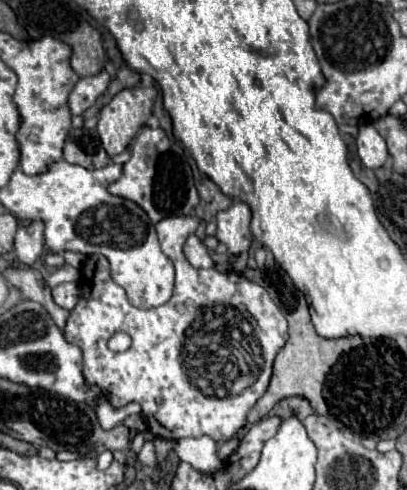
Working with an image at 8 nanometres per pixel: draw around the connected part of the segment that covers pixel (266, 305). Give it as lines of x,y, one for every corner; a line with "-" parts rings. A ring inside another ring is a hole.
170,216
156,224
158,240
162,252
176,266
176,286
172,298
150,310
138,310
126,298
126,292
110,278
110,262
98,256
86,256
80,270
80,290
82,298
72,310
64,336
68,342
76,344
84,354
84,378
90,386
102,388
106,400
114,408
124,408
130,402
138,402
142,406
142,414
146,416
146,424
150,432
156,422
164,426
168,432
152,432
156,438
180,440
190,436
210,436
216,442
226,442
246,424
248,410
256,404
256,400
266,392
272,362
282,344
286,342
286,318
272,302
266,290
242,274
218,272
218,270
198,270
194,268
182,254
184,242
188,234
194,234
198,228
196,216
-
124,332
132,338
132,346
126,352
108,350
106,342
116,334

